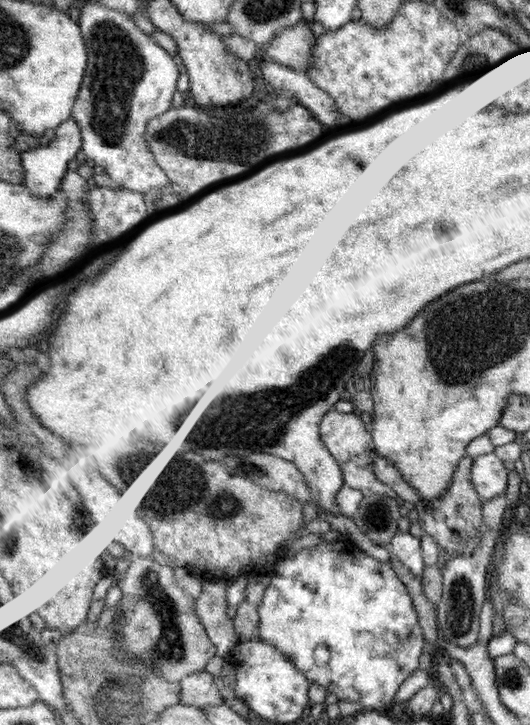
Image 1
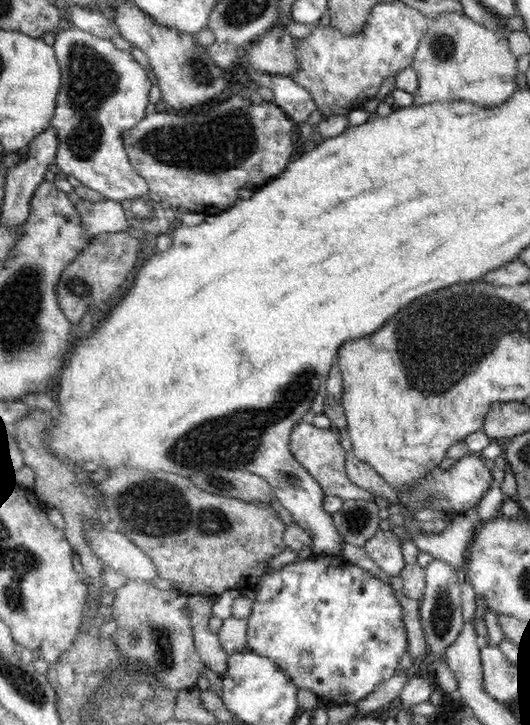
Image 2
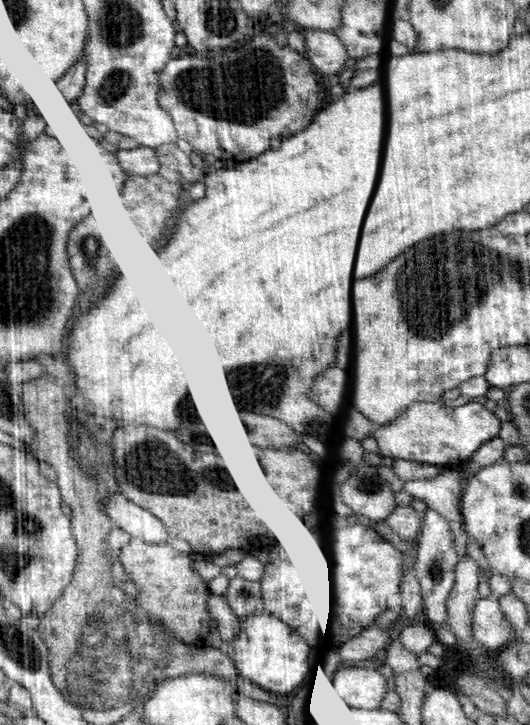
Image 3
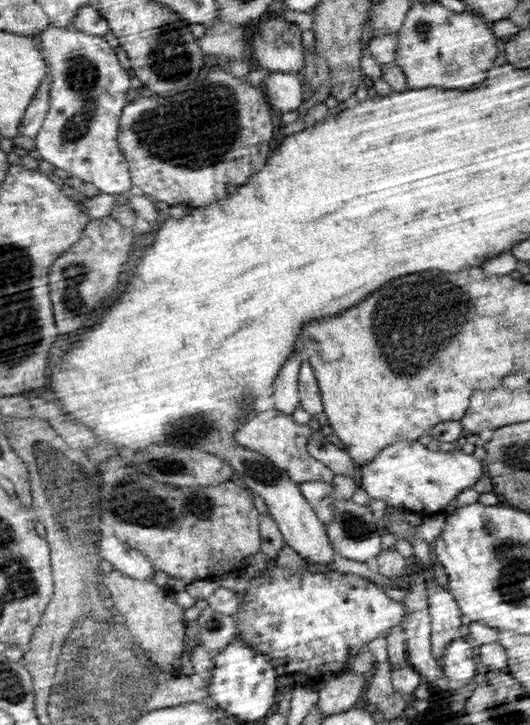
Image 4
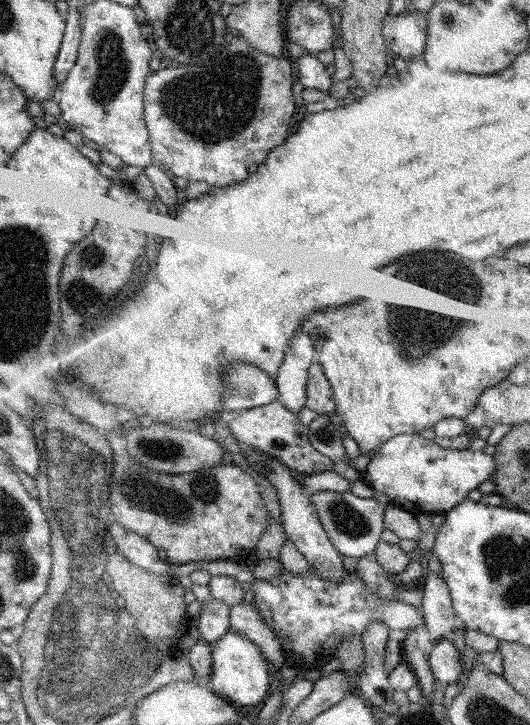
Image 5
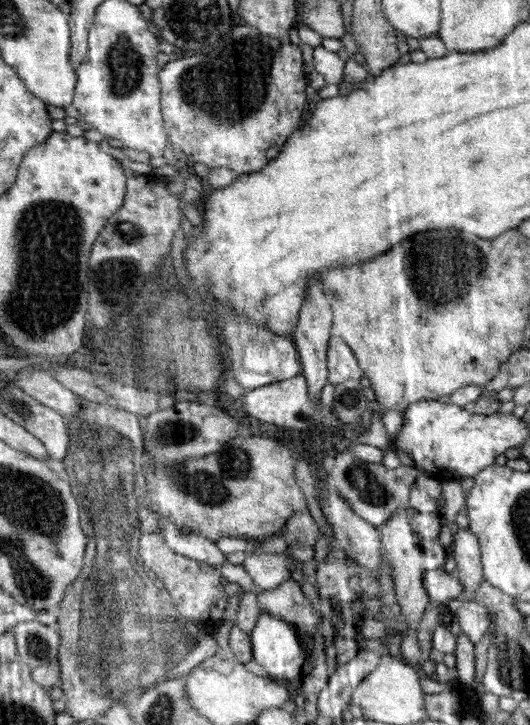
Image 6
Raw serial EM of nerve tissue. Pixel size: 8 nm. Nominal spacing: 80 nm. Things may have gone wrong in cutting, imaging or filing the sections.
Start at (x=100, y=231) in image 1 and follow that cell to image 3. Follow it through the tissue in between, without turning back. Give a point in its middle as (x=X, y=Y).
(x=142, y=161)

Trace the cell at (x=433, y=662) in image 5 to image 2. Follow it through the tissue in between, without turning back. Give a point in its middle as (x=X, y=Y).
(x=506, y=684)

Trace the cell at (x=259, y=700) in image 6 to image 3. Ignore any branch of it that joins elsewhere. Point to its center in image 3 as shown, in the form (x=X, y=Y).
(x=196, y=704)

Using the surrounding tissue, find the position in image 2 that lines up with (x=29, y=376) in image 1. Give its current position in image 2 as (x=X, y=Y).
(x=30, y=414)

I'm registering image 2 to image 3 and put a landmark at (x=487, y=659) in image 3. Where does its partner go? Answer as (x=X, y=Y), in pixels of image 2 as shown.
(x=494, y=707)

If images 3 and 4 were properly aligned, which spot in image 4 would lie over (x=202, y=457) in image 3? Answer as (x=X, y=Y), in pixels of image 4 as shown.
(x=176, y=487)

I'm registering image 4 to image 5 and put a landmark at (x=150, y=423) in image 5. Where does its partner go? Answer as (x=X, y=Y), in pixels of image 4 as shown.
(x=145, y=440)

